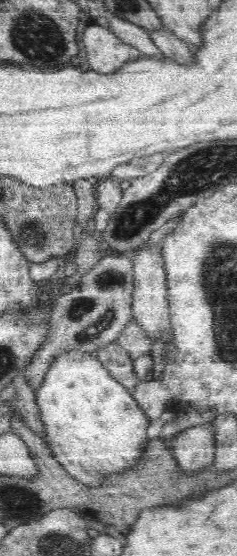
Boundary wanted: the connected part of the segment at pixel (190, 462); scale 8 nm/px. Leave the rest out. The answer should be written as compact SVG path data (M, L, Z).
M210 423L194 425L174 438L174 457L182 474L195 475L214 463L216 433Z

